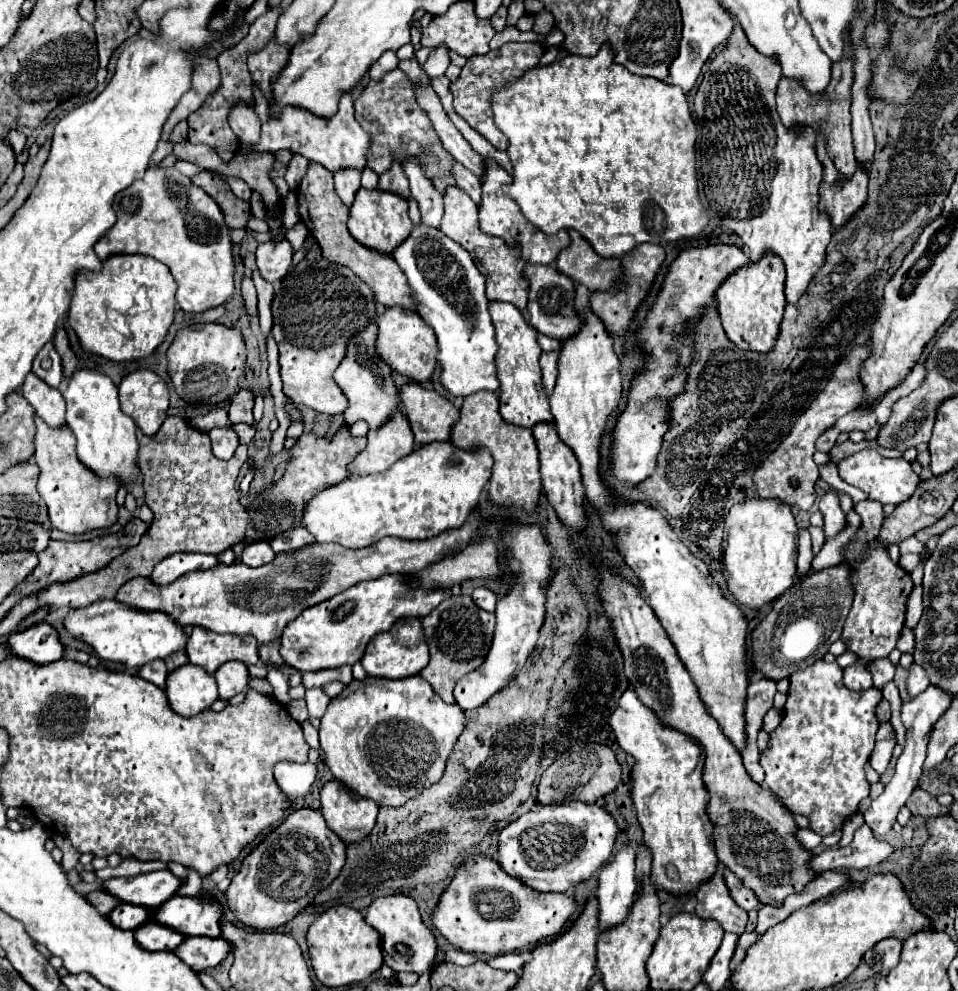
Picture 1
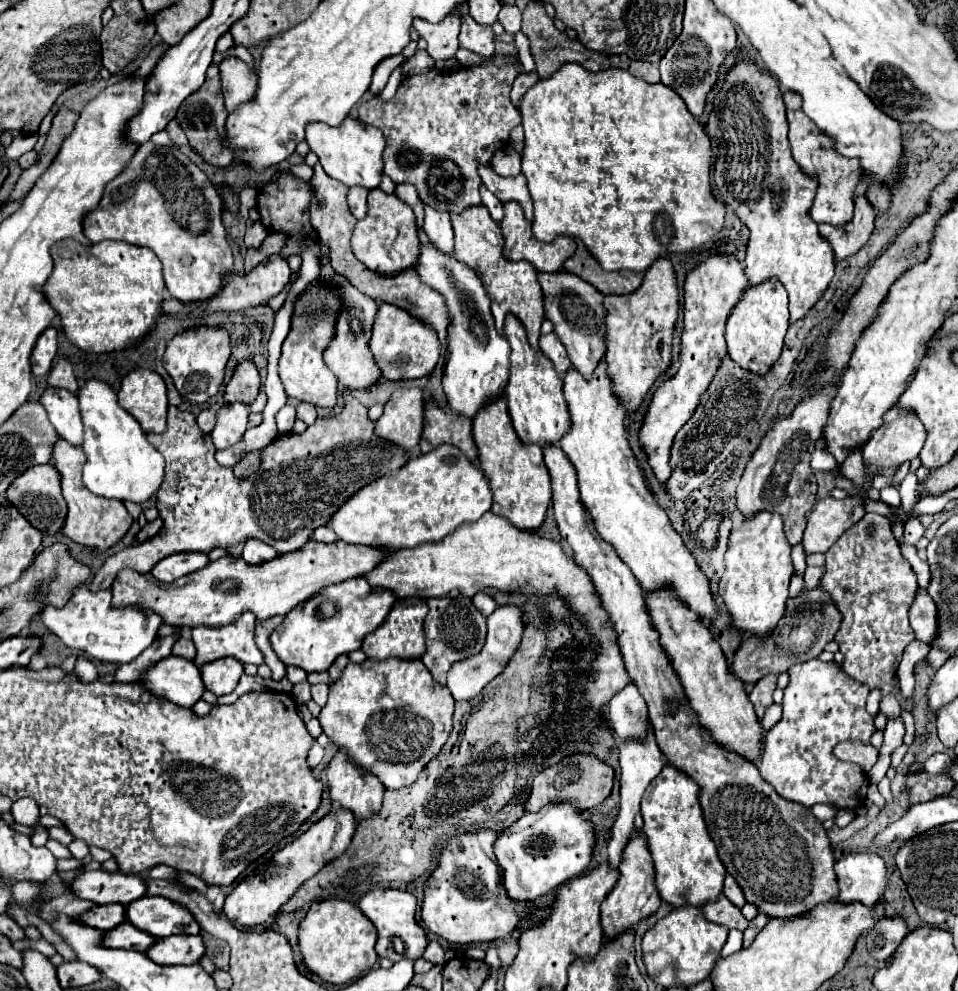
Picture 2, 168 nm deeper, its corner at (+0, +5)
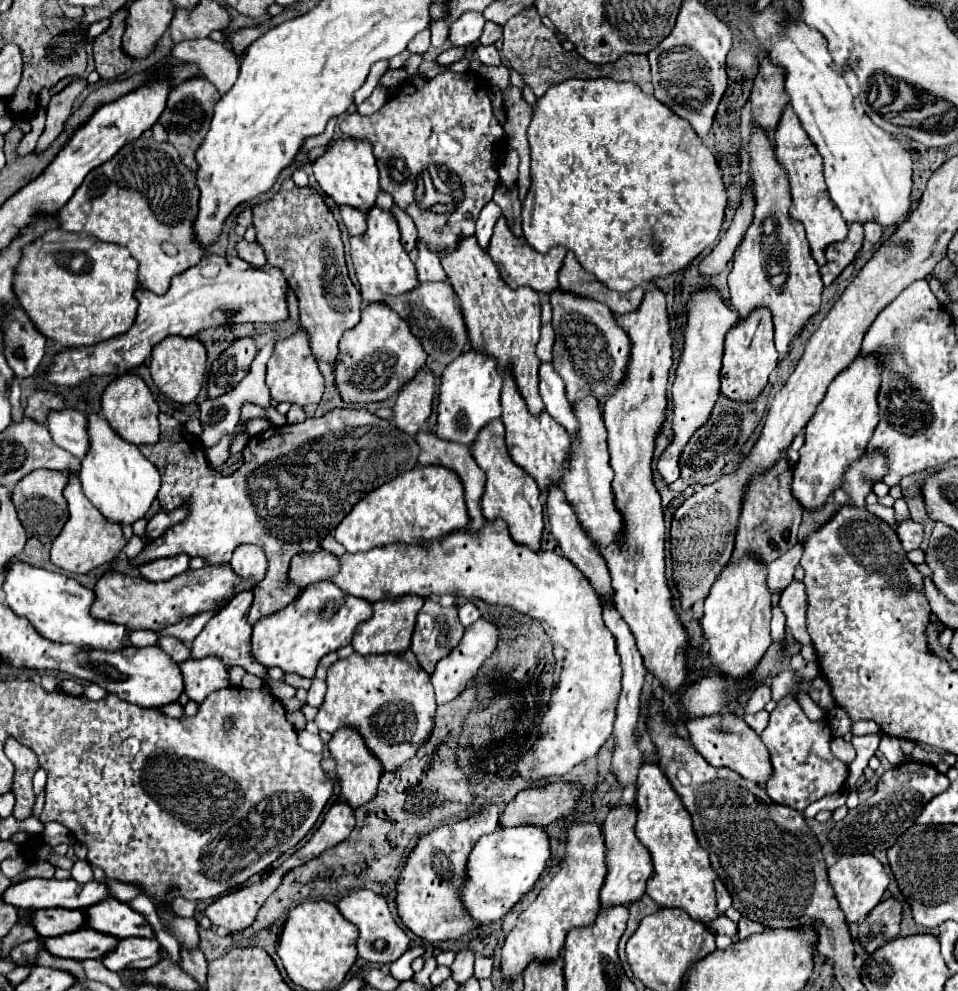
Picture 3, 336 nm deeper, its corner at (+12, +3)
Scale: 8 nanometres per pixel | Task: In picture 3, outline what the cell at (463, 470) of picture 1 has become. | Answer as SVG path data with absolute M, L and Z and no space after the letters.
M416 466L364 496L338 524L334 538L348 552L356 554L394 542L428 542L462 530L468 522L470 516L464 502L464 486L460 484L460 478L456 478L456 472L448 472L448 468Z

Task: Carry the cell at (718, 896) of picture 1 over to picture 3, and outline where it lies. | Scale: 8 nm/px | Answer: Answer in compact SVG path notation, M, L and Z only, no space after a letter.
M720 914L716 919L716 926L712 926L712 922L710 922L707 926L714 934L726 934L726 936L736 936L736 924L724 916L724 914Z

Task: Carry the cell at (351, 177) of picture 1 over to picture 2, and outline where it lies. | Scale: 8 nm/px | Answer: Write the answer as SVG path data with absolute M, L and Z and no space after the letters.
M354 186L350 192L348 192L348 204L350 204L350 212L360 220L366 216L368 212L368 202L366 202L366 196L368 196L368 190L360 190L360 186Z

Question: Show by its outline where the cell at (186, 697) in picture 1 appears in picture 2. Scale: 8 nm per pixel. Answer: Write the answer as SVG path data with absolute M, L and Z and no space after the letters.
M168 656L150 666L140 678L144 688L172 704L192 708L204 694L200 670L194 662L180 656Z

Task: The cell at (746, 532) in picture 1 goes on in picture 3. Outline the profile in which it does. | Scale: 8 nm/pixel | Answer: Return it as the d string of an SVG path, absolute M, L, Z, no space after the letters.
M752 554L742 556L740 560L730 560L712 584L710 594L704 600L704 618L700 620L714 670L742 680L748 672L752 672L752 668L756 668L772 642L770 608L772 594L766 582L766 564Z

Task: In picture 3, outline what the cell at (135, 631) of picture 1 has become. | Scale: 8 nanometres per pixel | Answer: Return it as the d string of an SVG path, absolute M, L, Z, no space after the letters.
M12 562L4 582L6 602L18 616L24 616L38 634L52 642L74 644L82 650L104 650L118 652L128 646L130 630L122 624L102 622L90 616L90 604L94 594L88 594L86 588L60 572L50 572L42 568L32 568L24 562Z

